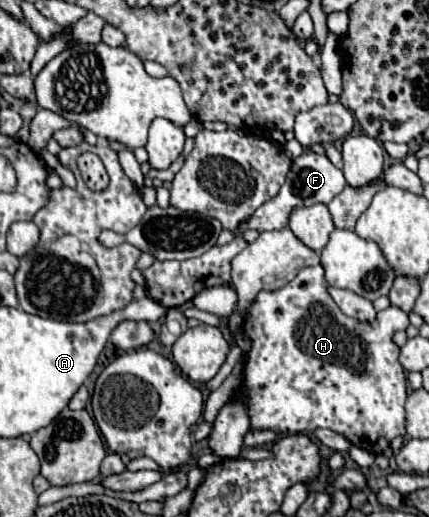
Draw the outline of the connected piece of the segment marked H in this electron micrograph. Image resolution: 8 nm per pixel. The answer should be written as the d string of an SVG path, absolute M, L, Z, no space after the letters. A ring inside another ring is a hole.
M321 265L305 267L285 287L275 291L263 289L251 301L247 317L243 319L243 333L251 341L251 349L243 365L243 383L235 391L233 401L239 401L247 407L251 429L271 429L281 435L295 435L295 433L311 433L317 427L325 427L343 435L353 445L379 455L385 449L389 449L391 441L397 435L405 435L407 379L399 361L373 361L373 357L379 359L399 357L399 347L391 341L391 337L395 331L407 329L409 317L401 313L401 309L389 307L385 311L379 311L373 323L357 321L353 317L343 315L337 309L325 285L327 283ZM351 363L359 363L363 371L357 371L357 367L353 367Z

